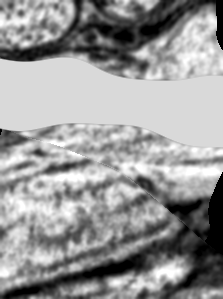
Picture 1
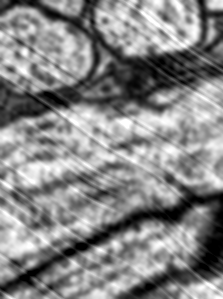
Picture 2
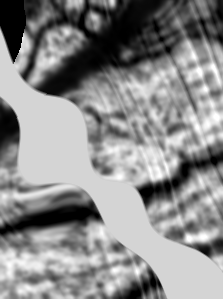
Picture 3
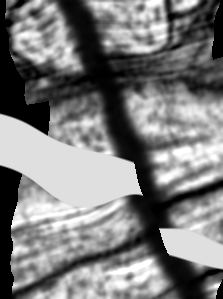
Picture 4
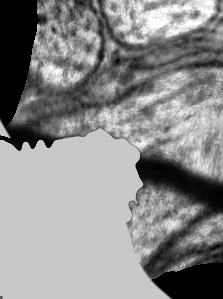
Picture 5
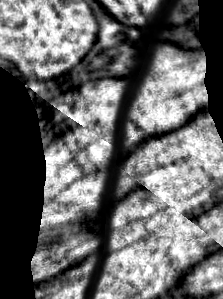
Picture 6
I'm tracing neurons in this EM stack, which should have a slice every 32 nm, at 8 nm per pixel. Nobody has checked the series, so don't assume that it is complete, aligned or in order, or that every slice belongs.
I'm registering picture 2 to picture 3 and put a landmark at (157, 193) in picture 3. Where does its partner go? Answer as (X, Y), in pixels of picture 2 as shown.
(145, 215)

